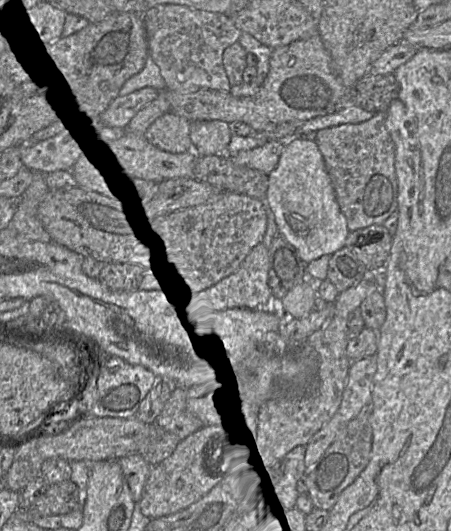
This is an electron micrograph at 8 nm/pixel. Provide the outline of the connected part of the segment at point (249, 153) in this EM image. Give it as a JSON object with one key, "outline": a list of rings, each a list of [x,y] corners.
{"outline":[[[269,140],[261,147],[240,151],[235,155],[228,156],[236,165],[256,169],[268,175],[276,167],[284,143],[279,140]]]}

